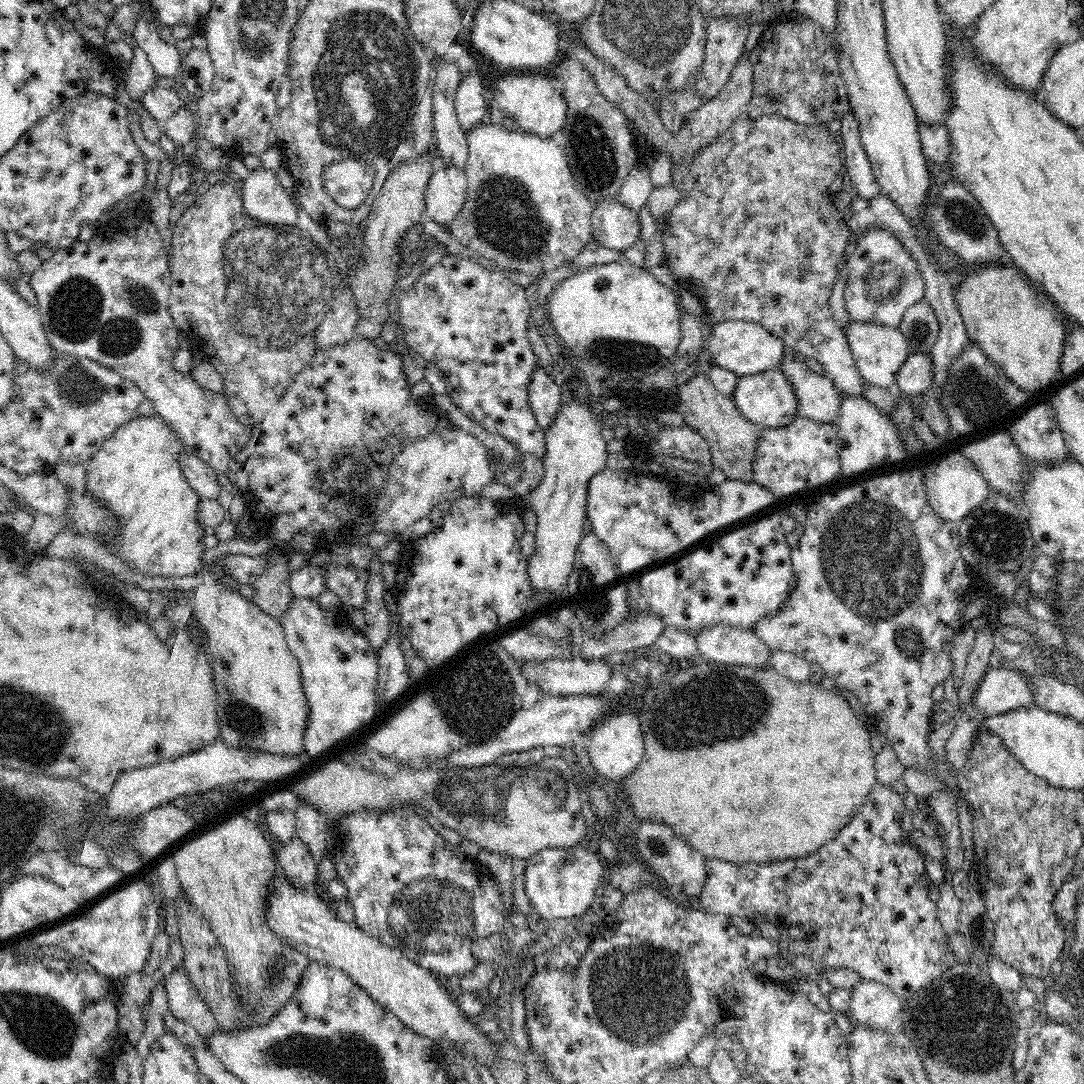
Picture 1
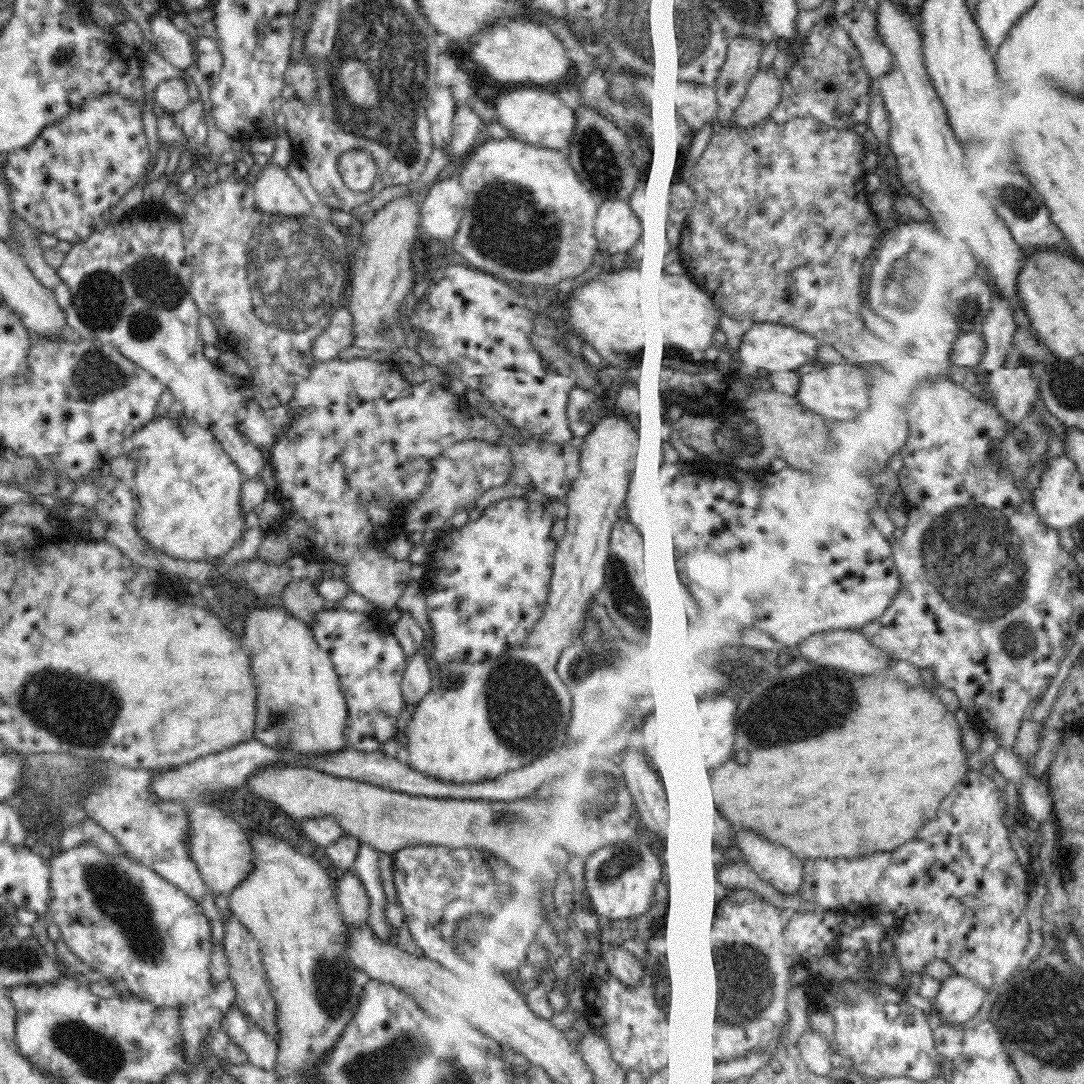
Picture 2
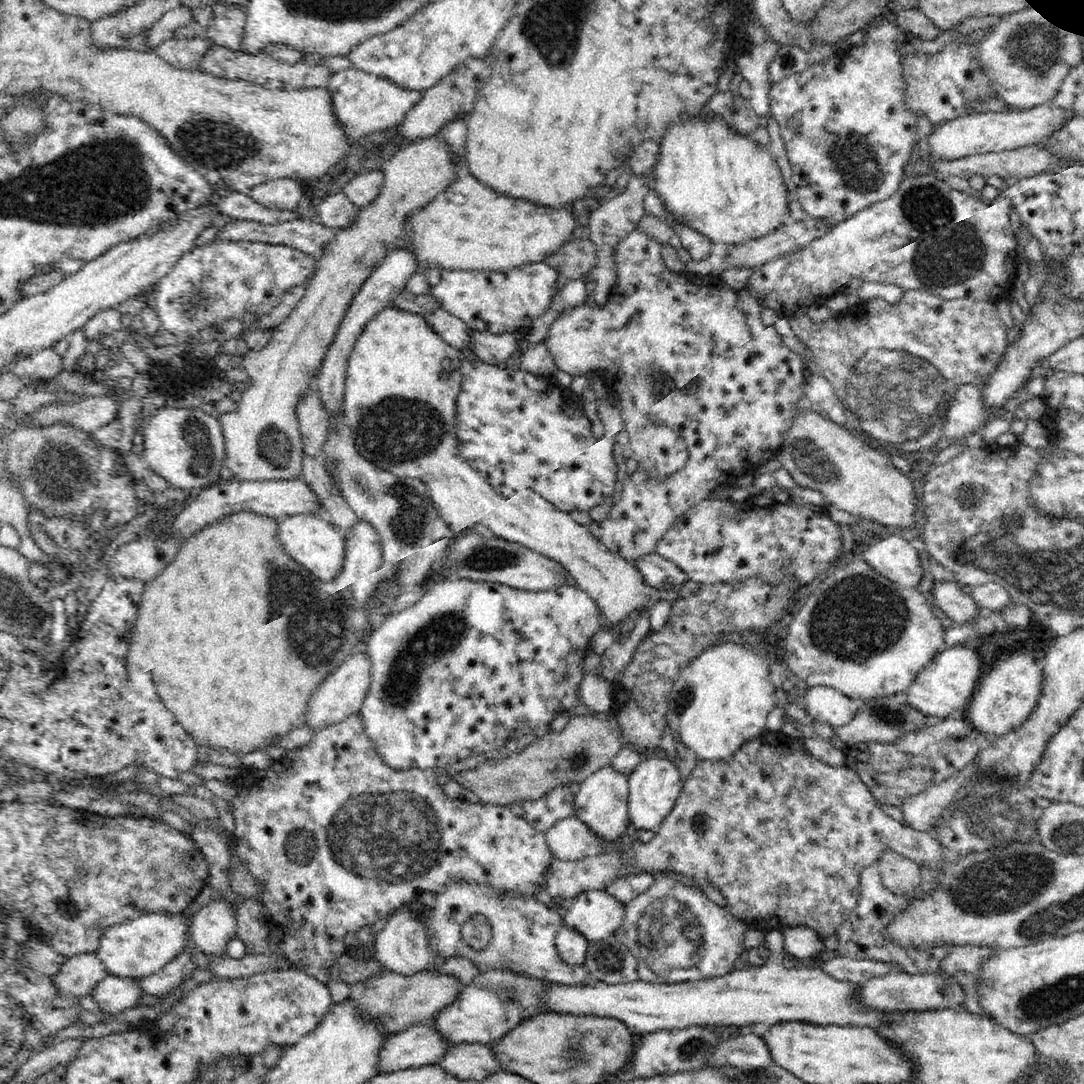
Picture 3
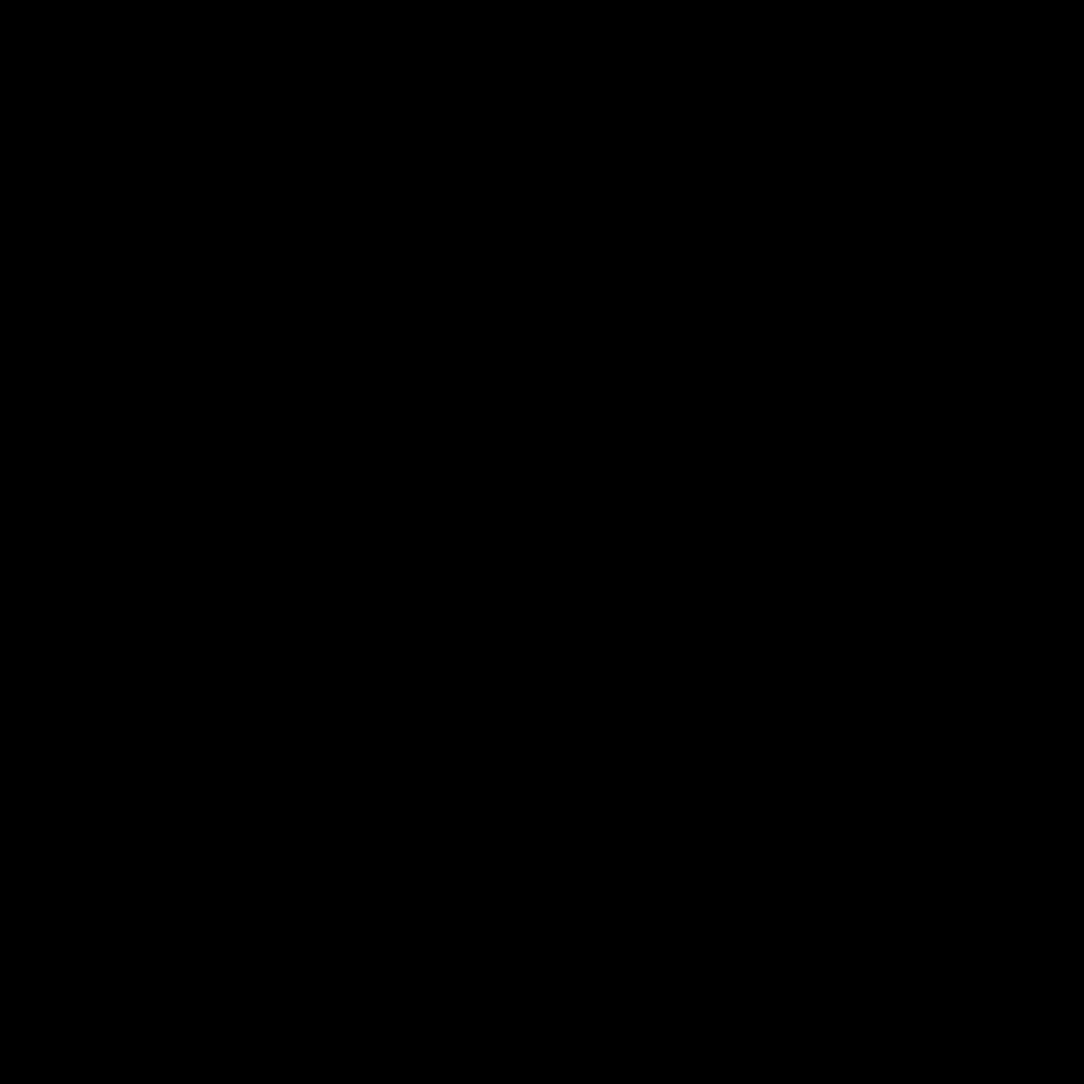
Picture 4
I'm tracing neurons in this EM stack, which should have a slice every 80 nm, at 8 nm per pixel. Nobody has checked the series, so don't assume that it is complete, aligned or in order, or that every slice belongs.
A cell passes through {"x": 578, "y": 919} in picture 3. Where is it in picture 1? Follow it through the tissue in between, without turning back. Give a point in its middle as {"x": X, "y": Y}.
{"x": 880, "y": 352}

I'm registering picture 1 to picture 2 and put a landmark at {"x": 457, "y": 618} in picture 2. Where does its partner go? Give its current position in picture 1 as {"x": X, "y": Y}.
{"x": 429, "y": 626}

